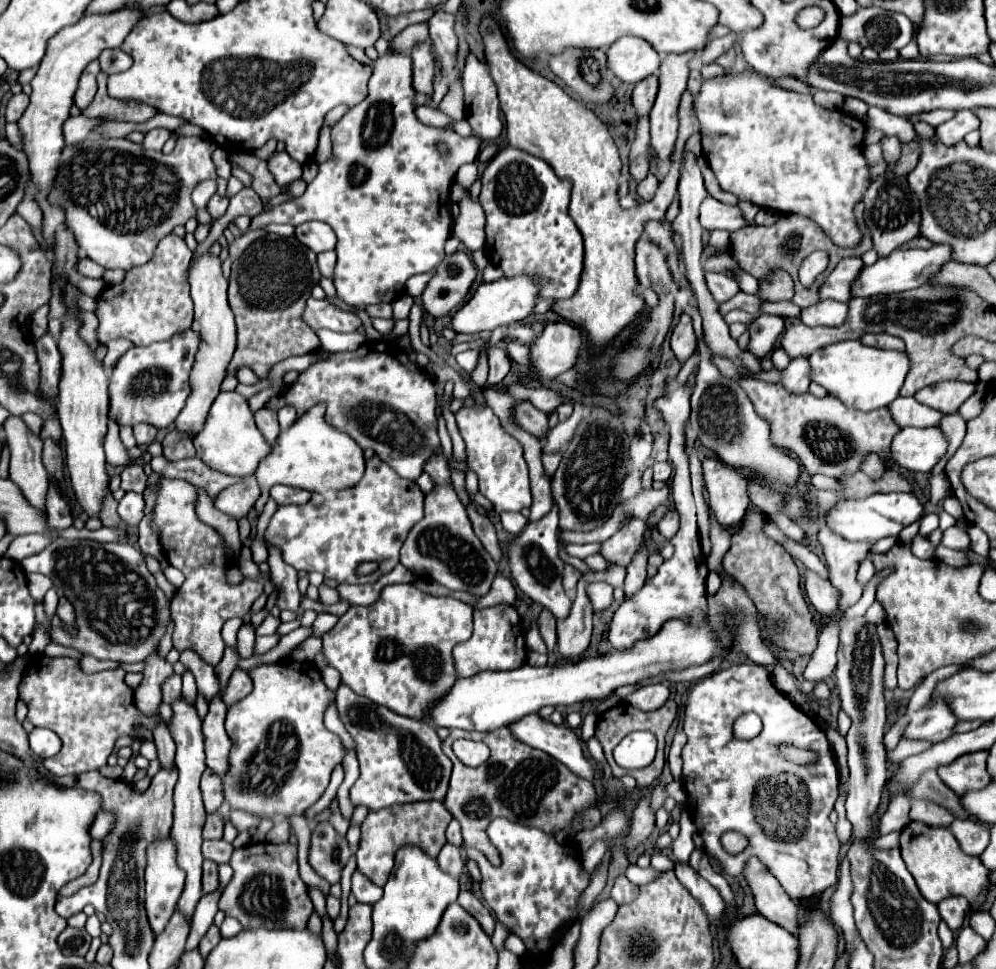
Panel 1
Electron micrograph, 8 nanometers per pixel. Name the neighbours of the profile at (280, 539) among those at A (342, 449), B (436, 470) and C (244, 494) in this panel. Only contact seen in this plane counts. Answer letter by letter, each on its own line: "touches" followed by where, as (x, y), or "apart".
A: touches (346, 487)
B: touches (411, 528)
C: apart

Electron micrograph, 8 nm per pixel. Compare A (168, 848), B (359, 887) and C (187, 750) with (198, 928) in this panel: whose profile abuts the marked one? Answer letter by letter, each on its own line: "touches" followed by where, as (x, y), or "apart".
A: apart
B: apart
C: touches (196, 905)

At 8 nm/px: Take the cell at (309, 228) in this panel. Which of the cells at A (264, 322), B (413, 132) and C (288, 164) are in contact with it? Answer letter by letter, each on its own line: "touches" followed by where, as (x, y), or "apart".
A: touches (304, 245)
B: touches (326, 224)
C: apart

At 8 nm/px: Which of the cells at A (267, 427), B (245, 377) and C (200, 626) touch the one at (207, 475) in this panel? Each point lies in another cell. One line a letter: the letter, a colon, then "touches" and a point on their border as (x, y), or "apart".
A: apart
B: apart
C: touches (184, 480)

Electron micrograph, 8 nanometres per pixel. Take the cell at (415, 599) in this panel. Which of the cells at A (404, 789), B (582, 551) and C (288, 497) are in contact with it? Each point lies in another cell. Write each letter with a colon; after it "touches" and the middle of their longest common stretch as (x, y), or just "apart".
A: touches (379, 704)
B: apart
C: apart

